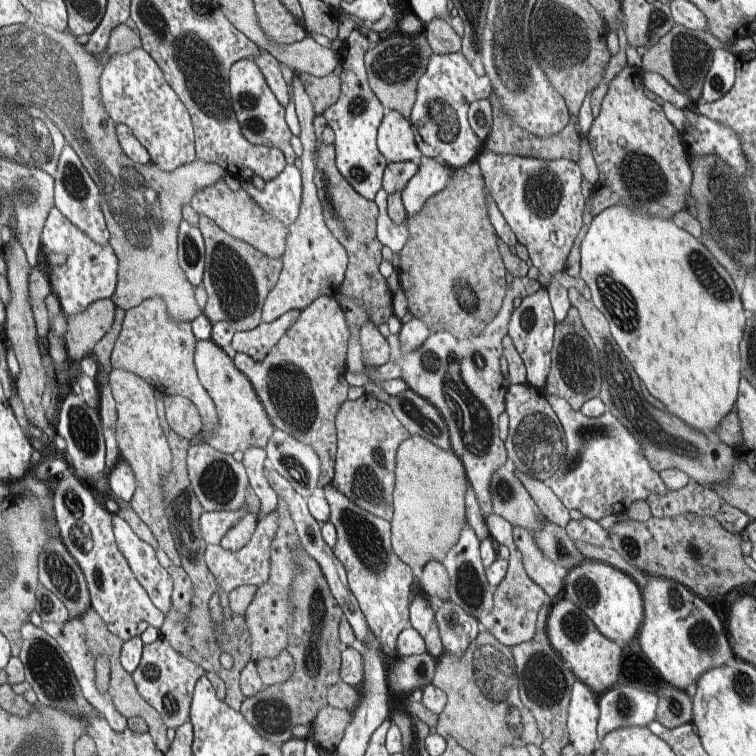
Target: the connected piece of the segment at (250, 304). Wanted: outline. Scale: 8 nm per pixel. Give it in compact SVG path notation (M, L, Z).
M199 215L198 224L205 234L205 280L208 294L204 314L210 322L228 322L235 331L249 331L262 323L262 312L269 294L277 286L283 270L282 257L265 255L250 243L229 235L216 221Z

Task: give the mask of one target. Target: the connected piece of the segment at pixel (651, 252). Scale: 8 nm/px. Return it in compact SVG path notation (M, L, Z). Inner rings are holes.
M624 203L605 208L593 216L579 249L581 250L579 276L584 279L591 290L593 305L606 316L614 340L618 343L623 355L631 362L634 372L642 384L652 396L664 404L666 412L681 418L686 425L705 435L713 435L722 418L736 406L736 396L739 393L738 382L741 382L740 372L743 372L740 368L741 348L738 348L738 344L741 344L742 332L745 332L744 324L748 324L748 322L744 322L746 316L744 316L744 310L740 304L740 296L734 290L734 280L730 278L730 274L726 272L719 260L712 256L712 251L704 246L701 239L697 239L686 230L679 228L672 219L644 214L639 210L631 209Z

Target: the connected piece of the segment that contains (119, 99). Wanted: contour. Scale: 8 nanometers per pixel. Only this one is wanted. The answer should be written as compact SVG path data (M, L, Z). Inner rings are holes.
M140 47L110 57L101 76L101 90L103 103L114 122L125 124L133 130L160 170L172 172L197 158L190 113L149 51Z

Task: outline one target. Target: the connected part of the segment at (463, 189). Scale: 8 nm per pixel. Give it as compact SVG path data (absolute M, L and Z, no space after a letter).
M474 160L465 167L453 169L447 187L444 188L444 190L441 190L437 195L428 198L422 205L422 208L416 214L407 216L407 219L404 222L409 233L403 247L397 249L399 256L399 266L397 269L399 273L399 283L406 292L407 307L409 308L409 311L412 312L412 316L423 320L429 326L429 330L432 333L449 331L459 339L476 338L486 328L486 325L497 316L500 306L502 306L502 300L504 300L506 294L506 268L504 268L505 262L502 262L503 256L499 250L500 236L498 236L490 218L485 188L486 182L480 163L477 160Z

